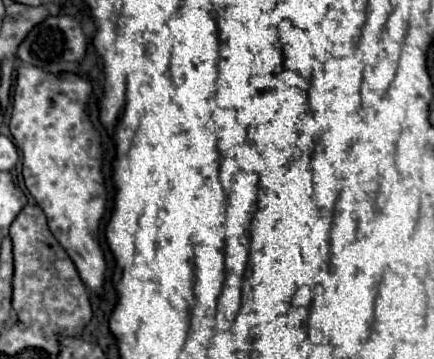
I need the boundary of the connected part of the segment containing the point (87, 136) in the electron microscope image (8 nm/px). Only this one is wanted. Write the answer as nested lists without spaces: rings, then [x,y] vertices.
[[[28,65],[28,69],[18,69],[16,93],[14,93],[14,119],[10,123],[12,125],[10,133],[16,139],[16,147],[22,151],[22,157],[24,157],[22,175],[24,175],[26,189],[46,213],[52,235],[58,239],[58,243],[76,263],[76,269],[82,281],[86,283],[86,287],[100,293],[107,266],[102,257],[100,241],[98,241],[98,227],[104,215],[106,189],[104,189],[102,171],[100,171],[102,157],[104,157],[102,147],[100,147],[100,135],[92,127],[88,113],[84,109],[88,103],[90,91],[92,91],[90,83],[80,79],[76,73],[50,73],[34,65]]]

